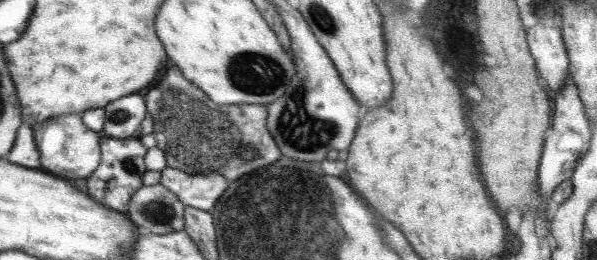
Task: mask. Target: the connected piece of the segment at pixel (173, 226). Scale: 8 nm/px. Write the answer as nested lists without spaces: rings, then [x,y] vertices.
[[[158,183],[139,187],[129,199],[125,214],[139,230],[164,235],[183,230],[184,206]]]

